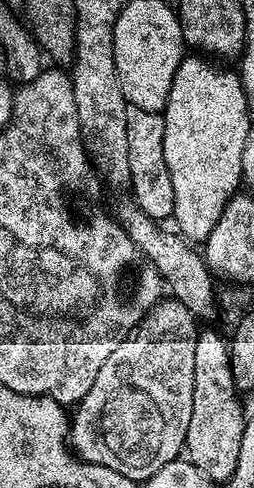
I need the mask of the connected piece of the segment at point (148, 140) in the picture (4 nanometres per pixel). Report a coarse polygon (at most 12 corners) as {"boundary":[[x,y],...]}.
{"boundary":[[127,106],[129,193],[156,223],[175,215],[162,113]]}

